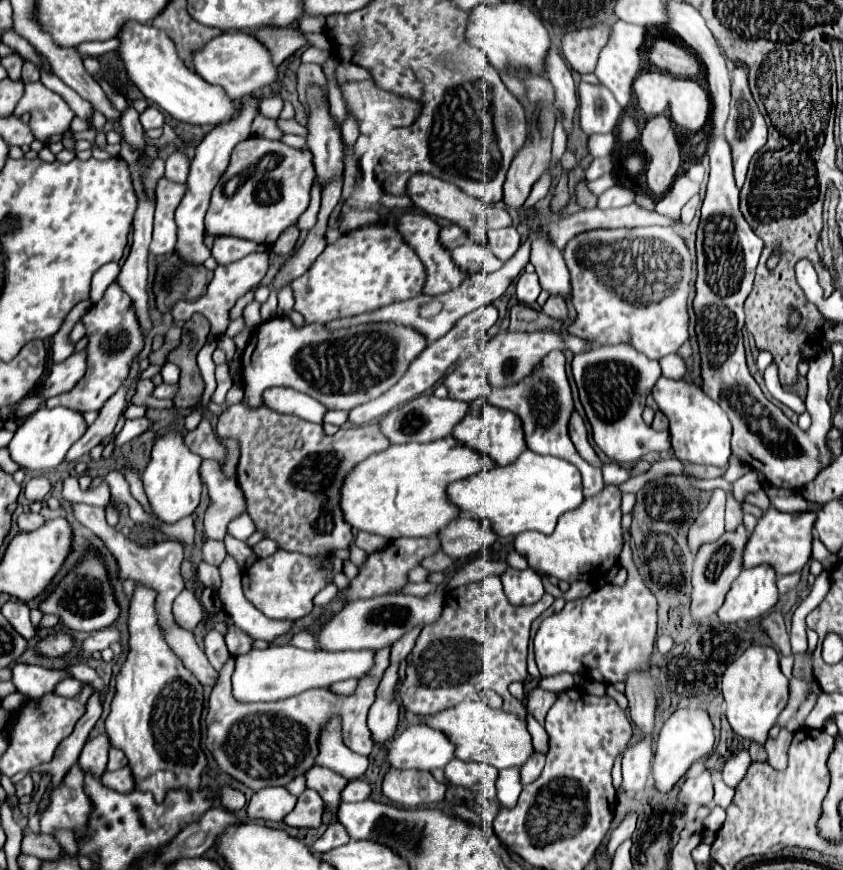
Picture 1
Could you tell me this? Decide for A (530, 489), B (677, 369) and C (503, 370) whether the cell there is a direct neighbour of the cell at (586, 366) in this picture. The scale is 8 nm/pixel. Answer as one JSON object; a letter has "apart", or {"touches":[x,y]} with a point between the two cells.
{"A":"apart","B":{"touches":[659,366]},"C":{"touches":[584,350]}}

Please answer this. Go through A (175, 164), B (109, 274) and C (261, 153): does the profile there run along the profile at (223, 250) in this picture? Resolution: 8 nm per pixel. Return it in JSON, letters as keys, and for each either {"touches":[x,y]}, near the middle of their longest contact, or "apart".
{"A":"apart","B":"apart","C":{"touches":[242,238]}}

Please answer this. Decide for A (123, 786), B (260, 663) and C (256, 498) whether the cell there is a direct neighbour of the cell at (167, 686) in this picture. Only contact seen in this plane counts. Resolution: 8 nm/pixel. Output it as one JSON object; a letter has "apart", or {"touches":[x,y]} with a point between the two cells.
{"A":{"touches":[132,774]},"B":"apart","C":"apart"}

